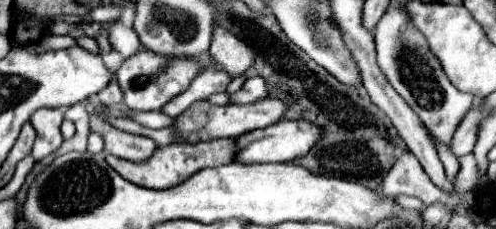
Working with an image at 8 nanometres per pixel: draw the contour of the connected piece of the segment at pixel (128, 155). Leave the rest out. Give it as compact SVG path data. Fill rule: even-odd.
M91 117L89 125L91 125L93 133L103 137L105 155L115 155L115 157L127 159L127 161L145 161L157 149L155 141L151 141L149 137L119 131L111 123L103 121L101 117Z

